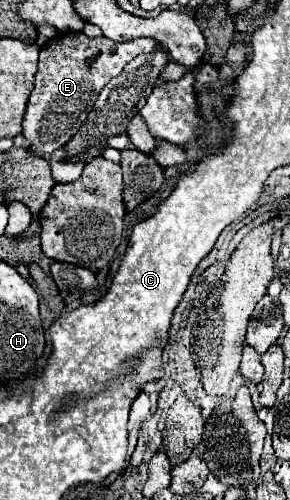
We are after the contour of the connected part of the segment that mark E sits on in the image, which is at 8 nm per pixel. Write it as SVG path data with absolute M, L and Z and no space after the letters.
M82 32L58 34L50 38L40 48L40 62L36 72L34 90L30 94L24 118L22 118L22 134L30 142L30 152L34 156L46 156L62 148L76 130L84 124L84 118L94 108L96 94L118 76L124 66L136 58L138 54L148 54L156 48L158 42L154 38L136 38L130 42L112 42L108 38L88 38Z

